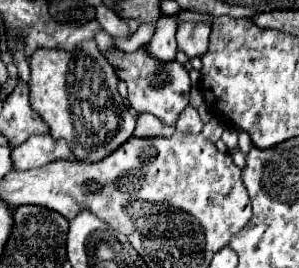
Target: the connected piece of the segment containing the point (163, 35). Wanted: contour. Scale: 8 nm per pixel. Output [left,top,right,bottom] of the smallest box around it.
[147,16,177,62]

